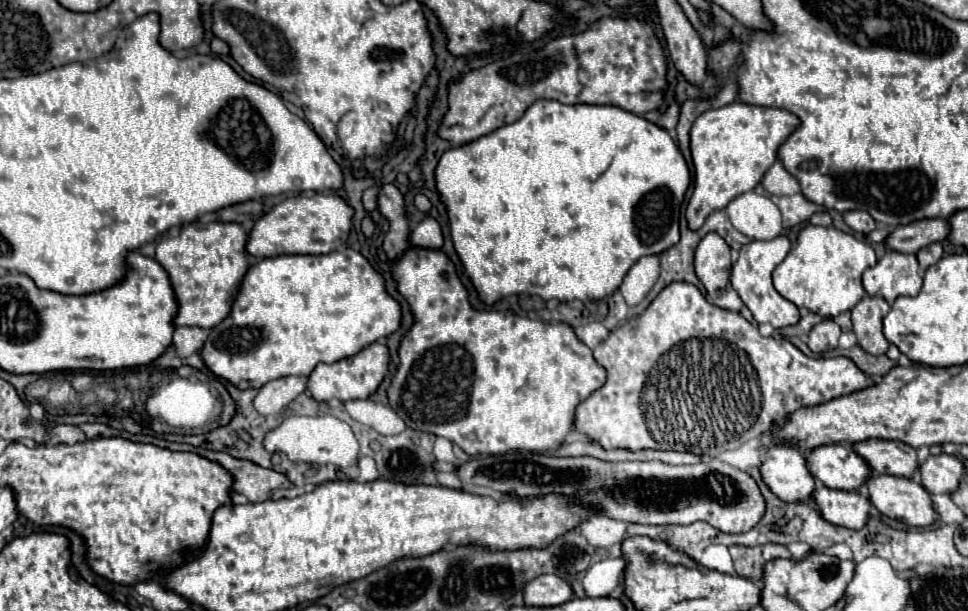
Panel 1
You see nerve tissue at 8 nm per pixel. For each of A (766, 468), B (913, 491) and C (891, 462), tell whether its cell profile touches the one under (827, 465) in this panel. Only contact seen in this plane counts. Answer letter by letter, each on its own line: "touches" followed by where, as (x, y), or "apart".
A: touches (807, 468)
B: touches (865, 480)
C: touches (861, 458)

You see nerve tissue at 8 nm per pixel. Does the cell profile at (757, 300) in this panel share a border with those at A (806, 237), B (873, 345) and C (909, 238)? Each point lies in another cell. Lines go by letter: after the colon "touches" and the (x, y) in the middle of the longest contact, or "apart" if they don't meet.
A: touches (775, 287)
B: apart
C: apart

